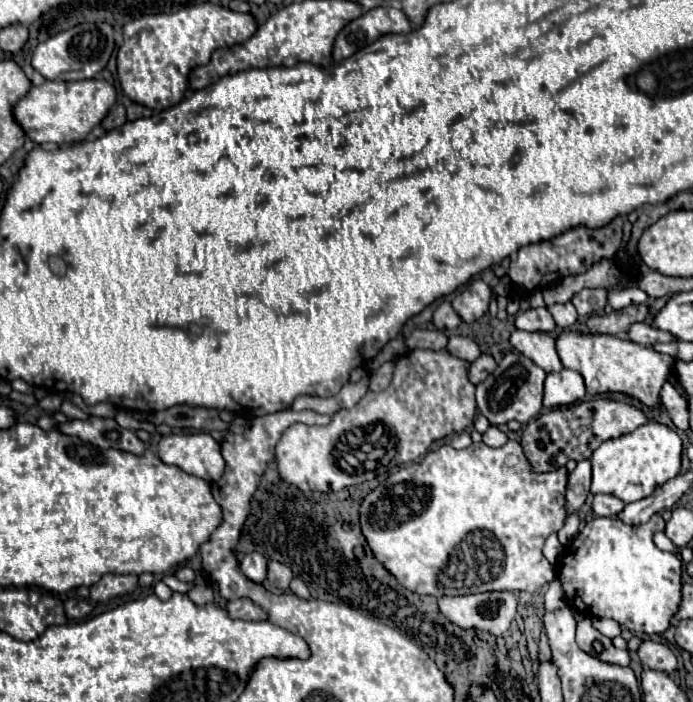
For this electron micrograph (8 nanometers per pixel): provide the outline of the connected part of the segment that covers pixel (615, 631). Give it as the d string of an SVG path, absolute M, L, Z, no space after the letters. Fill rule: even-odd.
M593 619L593 627L607 637L617 637L621 633L619 623L615 623L613 619Z

